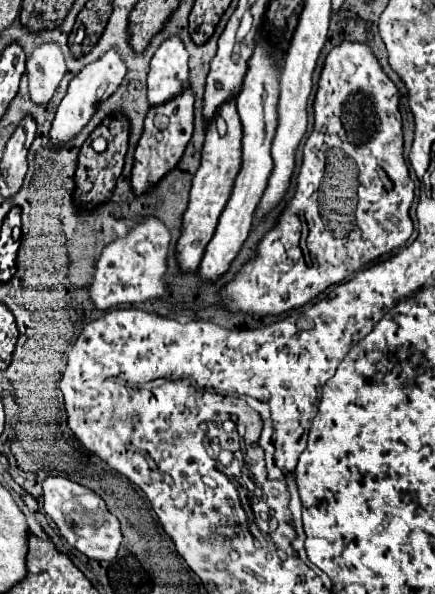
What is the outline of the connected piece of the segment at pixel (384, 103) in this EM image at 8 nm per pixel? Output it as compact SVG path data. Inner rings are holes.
M345 41L327 55L319 77L315 127L303 147L303 165L297 177L297 191L287 209L281 213L277 227L273 227L259 243L255 263L243 267L235 281L225 287L227 307L231 311L255 315L279 315L289 309L297 309L315 299L329 285L347 279L363 265L401 247L413 233L413 221L409 217L413 189L415 185L403 159L397 87L383 73L379 61L367 45L363 47L363 43ZM329 227L351 227L351 233L345 237L335 237Z

